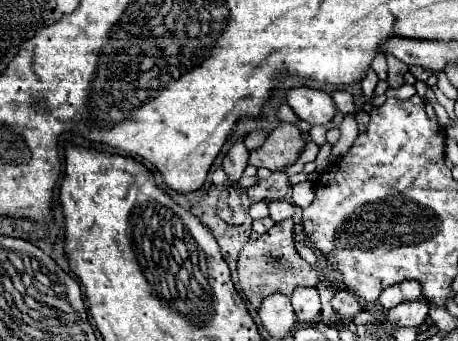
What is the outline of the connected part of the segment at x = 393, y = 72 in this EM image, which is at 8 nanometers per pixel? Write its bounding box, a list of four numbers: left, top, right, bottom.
[386,55,408,87]

